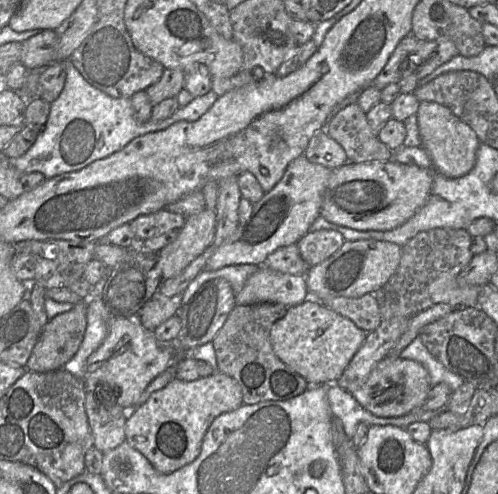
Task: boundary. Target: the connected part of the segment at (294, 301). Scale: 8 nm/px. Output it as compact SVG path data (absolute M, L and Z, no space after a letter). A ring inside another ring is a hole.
M261 266L236 295L236 304L270 302L291 307L304 302L309 296L305 275L281 273Z

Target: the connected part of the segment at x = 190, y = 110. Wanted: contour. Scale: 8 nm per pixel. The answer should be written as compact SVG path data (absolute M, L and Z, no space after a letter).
M70 59L65 61L66 80L63 90L57 99L50 103L50 112L47 122L38 133L34 144L23 155L10 158L11 164L24 172L41 172L46 179L54 176L80 170L90 163L106 158L107 156L123 149L134 138L148 132L164 130L179 121L194 122L202 117L218 99L218 95L210 90L207 94L195 97L189 104L179 107L170 117L161 120L138 122L134 117L134 111L130 99L113 98L103 91L89 84L80 72L75 68Z

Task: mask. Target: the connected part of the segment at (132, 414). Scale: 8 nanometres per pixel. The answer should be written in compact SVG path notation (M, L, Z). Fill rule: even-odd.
M215 371L210 376L193 381L172 379L162 389L157 390L145 401L130 410L125 424L125 440L134 449L141 452L161 473L170 473L192 462L200 453L202 441L213 420L222 413L242 406L242 389L231 376Z

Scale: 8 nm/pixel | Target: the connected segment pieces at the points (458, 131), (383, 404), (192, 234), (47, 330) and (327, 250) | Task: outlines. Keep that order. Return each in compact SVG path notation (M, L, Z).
M421 101L417 111L417 122L422 147L427 151L432 168L448 178L459 178L469 173L476 162L480 140L475 131L446 106L436 102Z
M387 355L371 371L363 386L352 396L377 417L399 417L420 407L431 389L427 369L415 360Z
M204 209L188 217L178 237L159 251L162 281L173 278L198 258L213 242L216 210Z
M80 300L67 312L48 320L26 363L28 371L51 372L64 367L76 354L84 338L87 326L87 301Z
M335 230L310 231L298 242L297 246L303 260L311 267L316 266L337 252L345 239Z

